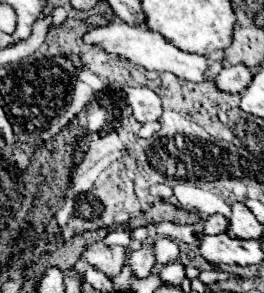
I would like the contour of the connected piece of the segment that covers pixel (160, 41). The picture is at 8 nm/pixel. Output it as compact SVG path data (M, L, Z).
M116 20L112 26L106 28L94 28L88 30L82 36L82 42L94 48L104 50L106 54L114 54L118 58L130 60L132 64L138 64L146 70L156 70L156 72L172 72L178 78L184 80L192 80L192 82L204 82L204 70L208 66L208 58L198 56L198 54L188 54L188 52L180 52L176 46L172 46L170 42L166 42L158 32L152 32L144 26L130 26L122 20Z

